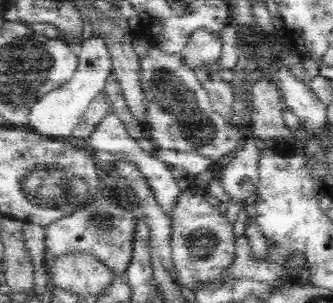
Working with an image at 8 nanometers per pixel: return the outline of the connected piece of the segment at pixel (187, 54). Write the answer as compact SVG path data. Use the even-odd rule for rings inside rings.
M198 28L193 32L183 51L185 67L197 69L203 65L211 65L220 58L222 50L221 36L215 32L209 32L207 28Z

